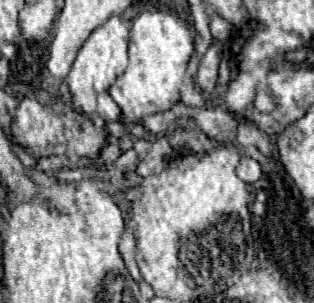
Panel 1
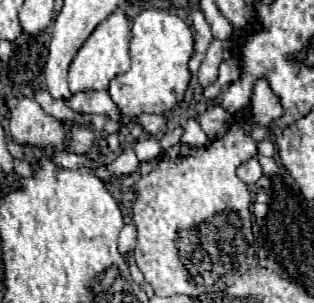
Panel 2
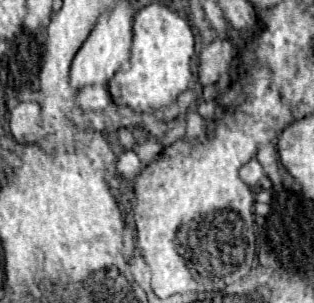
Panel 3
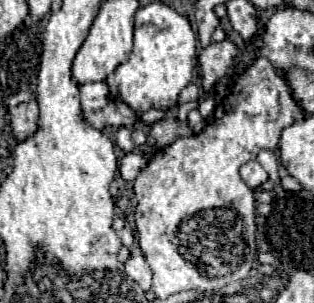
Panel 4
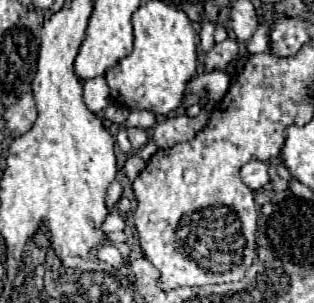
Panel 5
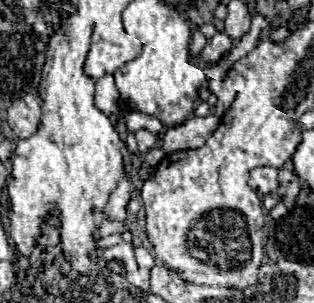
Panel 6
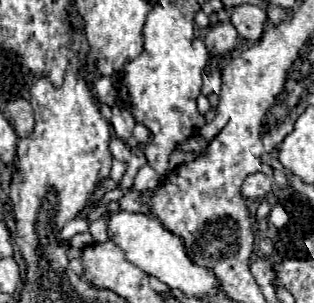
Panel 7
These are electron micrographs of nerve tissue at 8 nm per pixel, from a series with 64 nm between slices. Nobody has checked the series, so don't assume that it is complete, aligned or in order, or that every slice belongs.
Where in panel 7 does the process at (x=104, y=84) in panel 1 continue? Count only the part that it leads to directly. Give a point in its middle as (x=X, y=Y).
(x=113, y=15)

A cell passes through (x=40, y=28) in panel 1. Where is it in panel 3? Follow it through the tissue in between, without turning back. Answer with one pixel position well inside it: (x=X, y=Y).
(x=38, y=7)

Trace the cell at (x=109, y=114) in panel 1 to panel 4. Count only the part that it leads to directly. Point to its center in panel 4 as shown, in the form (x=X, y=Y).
(x=94, y=96)

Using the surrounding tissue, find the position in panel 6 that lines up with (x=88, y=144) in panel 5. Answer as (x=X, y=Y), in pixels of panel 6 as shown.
(x=97, y=148)

